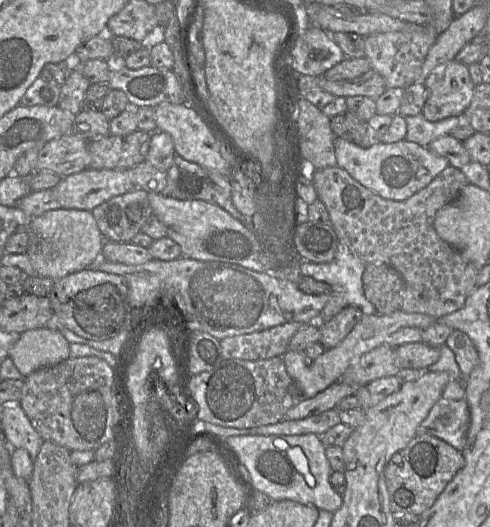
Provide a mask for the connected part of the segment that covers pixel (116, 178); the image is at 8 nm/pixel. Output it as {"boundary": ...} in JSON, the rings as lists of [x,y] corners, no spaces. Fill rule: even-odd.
{"boundary":[[[92,169],[85,170],[63,177],[52,189],[61,208],[91,211],[109,199],[125,194],[134,189],[130,178],[130,170]]]}

